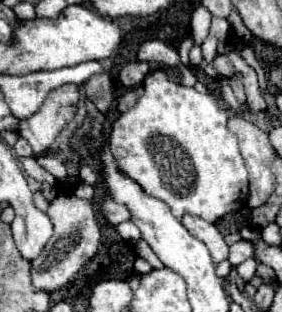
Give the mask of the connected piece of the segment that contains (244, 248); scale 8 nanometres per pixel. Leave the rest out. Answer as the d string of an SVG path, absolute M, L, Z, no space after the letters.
M238 241L238 243L234 243L234 245L230 247L230 257L228 257L228 261L232 263L232 267L238 267L242 261L252 259L252 257L256 257L256 255L254 255L254 247L252 247L248 241Z

